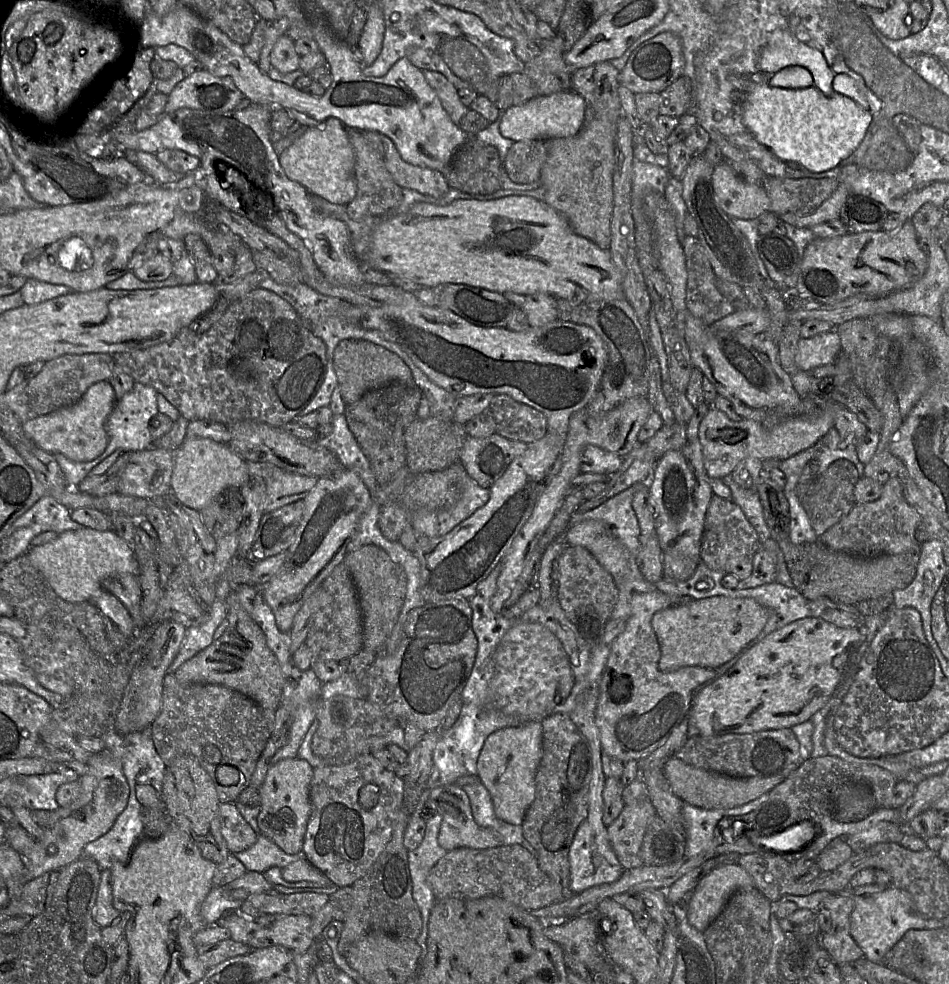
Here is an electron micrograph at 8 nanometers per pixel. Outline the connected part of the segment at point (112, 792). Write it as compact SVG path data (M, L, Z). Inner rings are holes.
M104 750L94 754L86 764L88 771L80 776L81 793L78 799L68 807L51 811L52 826L40 840L35 840L35 845L28 854L21 854L26 882L45 873L59 871L80 858L85 846L106 834L127 806L130 788L123 773L121 759L109 750Z

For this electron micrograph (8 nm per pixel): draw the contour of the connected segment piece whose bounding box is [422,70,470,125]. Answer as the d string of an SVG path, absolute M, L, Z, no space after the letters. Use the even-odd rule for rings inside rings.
M431 70L422 71L426 81L435 90L451 120L459 125L461 119L470 108L461 102L458 89L443 74Z

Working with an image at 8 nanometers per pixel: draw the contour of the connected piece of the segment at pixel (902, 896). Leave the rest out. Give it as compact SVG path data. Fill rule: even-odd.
M873 884L856 888L847 887L839 892L854 902L851 914L851 934L862 949L864 958L876 964L884 964L886 955L904 938L910 930L926 929L926 920L915 909L915 904L905 891L892 885Z

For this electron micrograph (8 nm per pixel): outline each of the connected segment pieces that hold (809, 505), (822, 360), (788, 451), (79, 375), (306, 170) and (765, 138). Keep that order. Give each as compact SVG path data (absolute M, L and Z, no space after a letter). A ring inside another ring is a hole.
M839 459L820 474L810 486L803 496L801 504L818 536L844 518L856 504L854 487L860 478L861 474L852 462L847 459Z
M835 327L831 331L801 338L795 362L798 368L810 371L816 367L832 364L841 354L841 339Z
M711 407L699 429L704 466L709 478L724 478L732 474L740 461L747 457L759 460L785 459L813 446L834 425L832 414L825 410L783 419L773 426L748 418L733 419L727 413Z
M109 353L66 354L46 362L33 378L6 391L5 400L9 408L24 423L34 417L49 414L59 408L78 402L90 386L99 381L109 381L115 359Z
M330 117L322 123L319 127L303 127L299 137L279 155L279 161L288 178L303 185L310 194L347 205L357 192L354 149L338 118Z
M772 75L755 84L754 90L745 96L743 102L743 123L760 144L771 150L782 161L814 173L836 167L841 160L856 150L873 120L873 111L834 89L831 95L826 95L812 85L803 88L770 86L767 83L770 76Z

